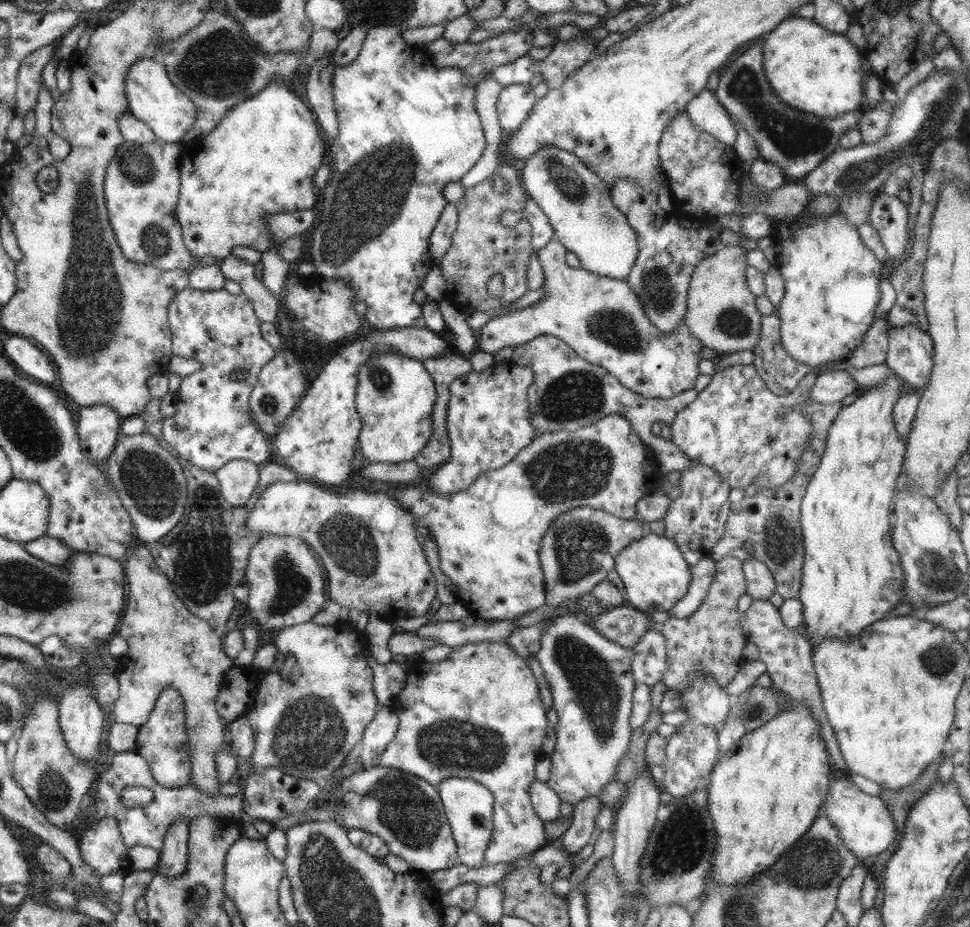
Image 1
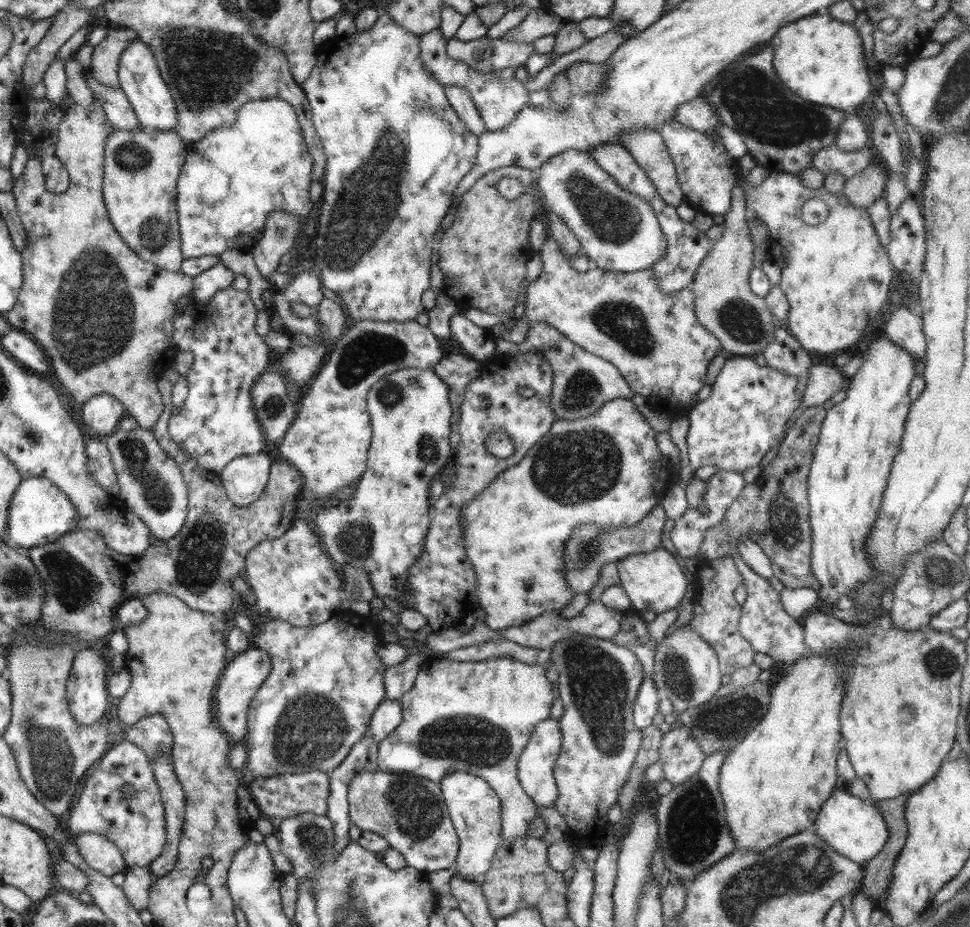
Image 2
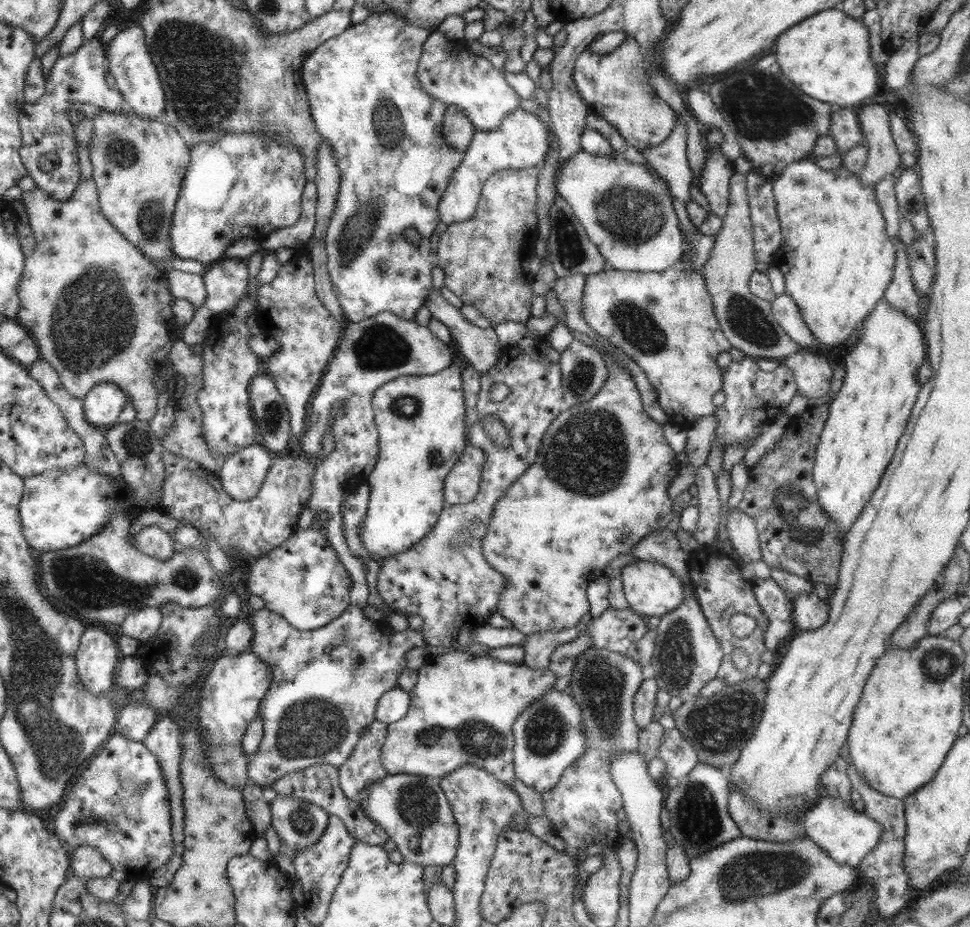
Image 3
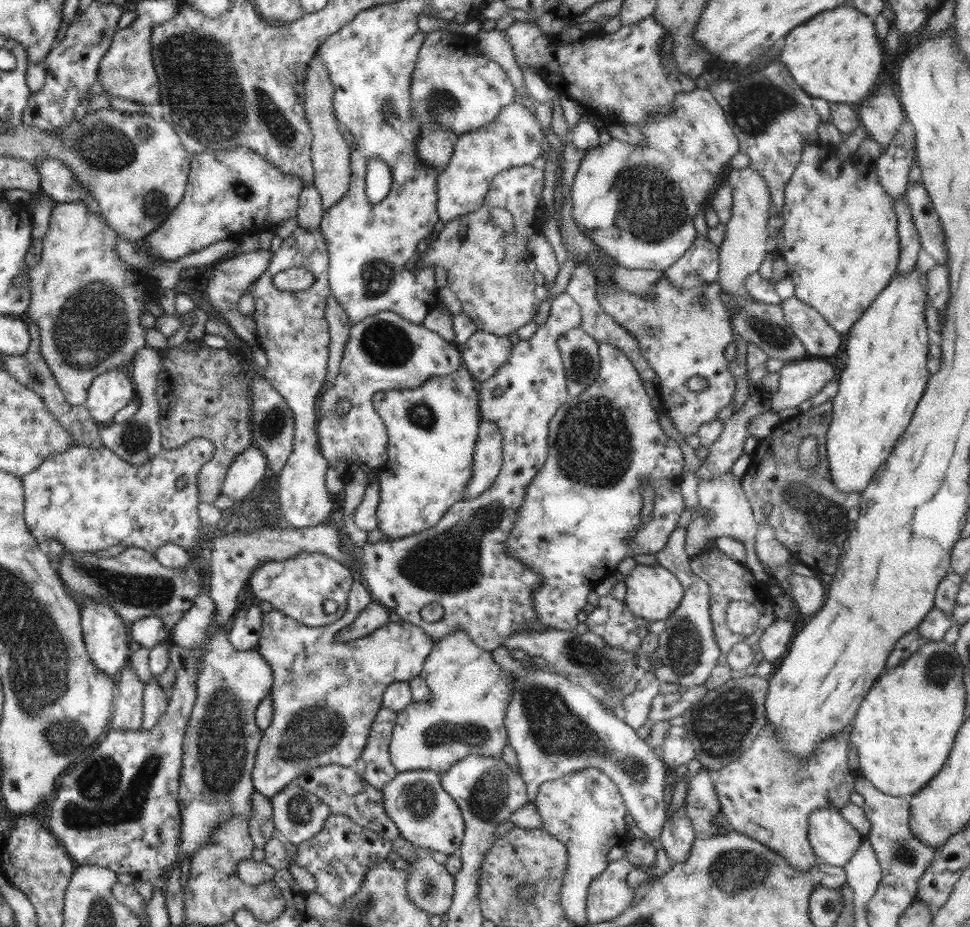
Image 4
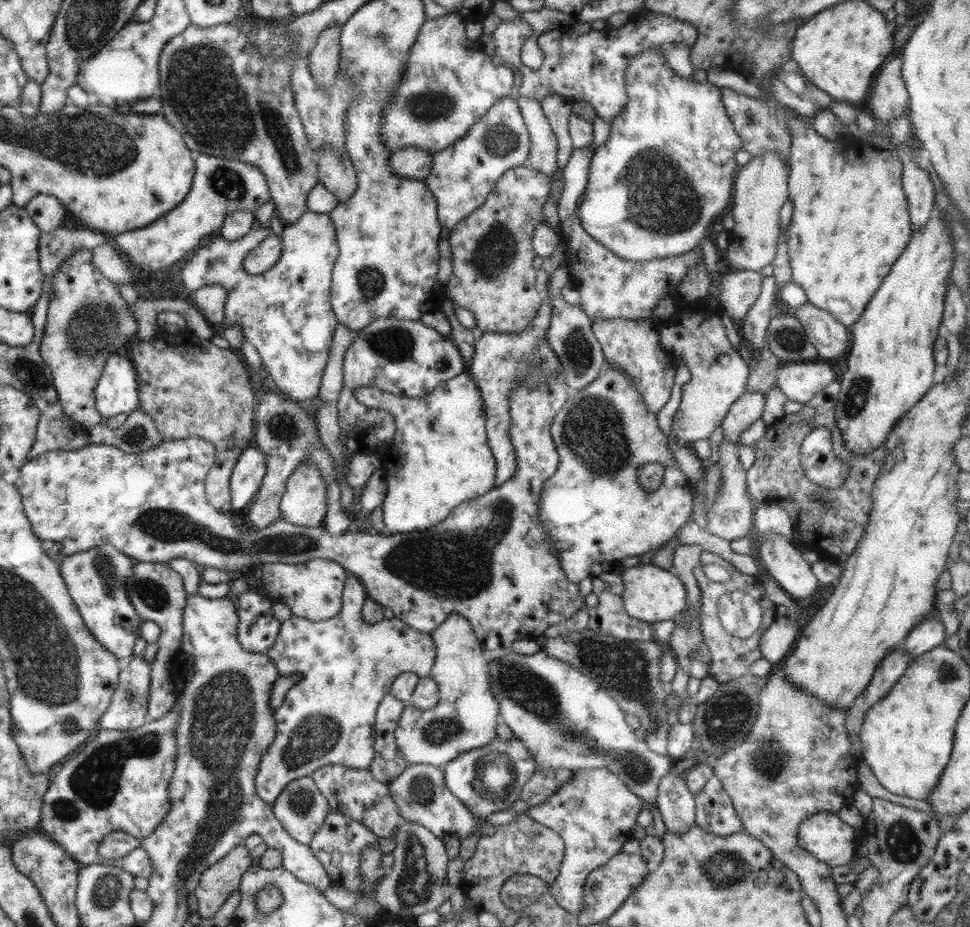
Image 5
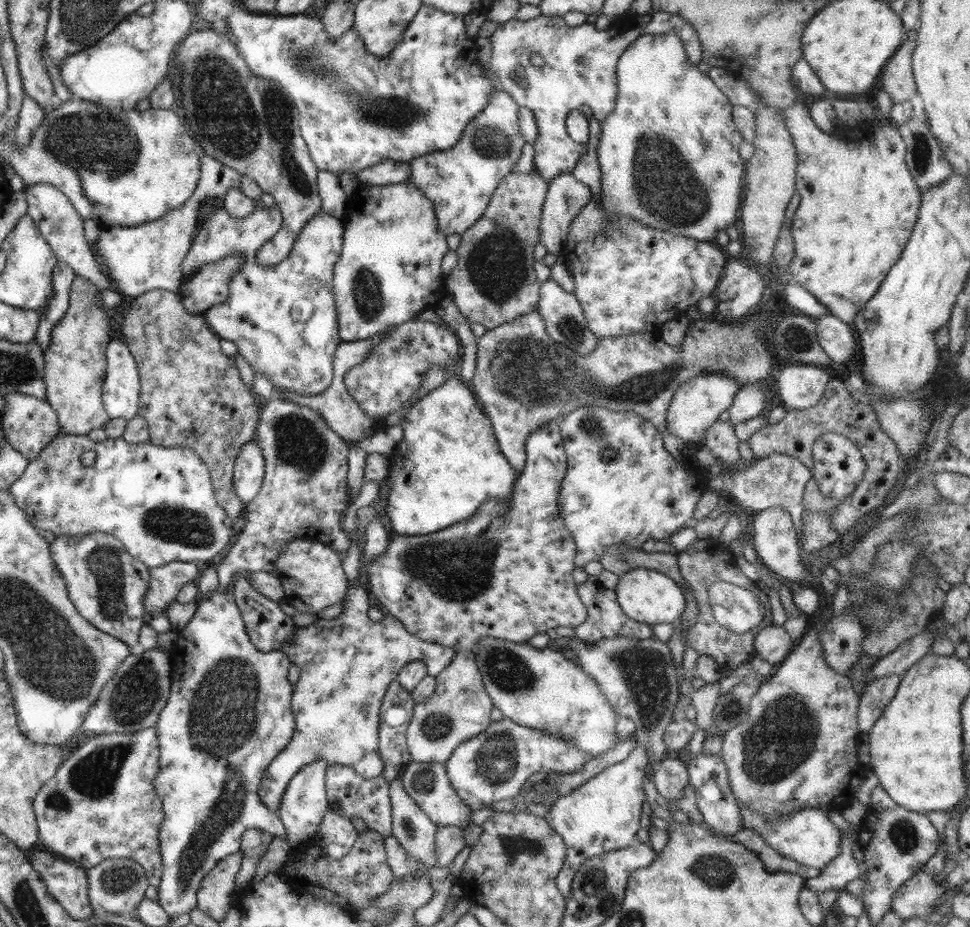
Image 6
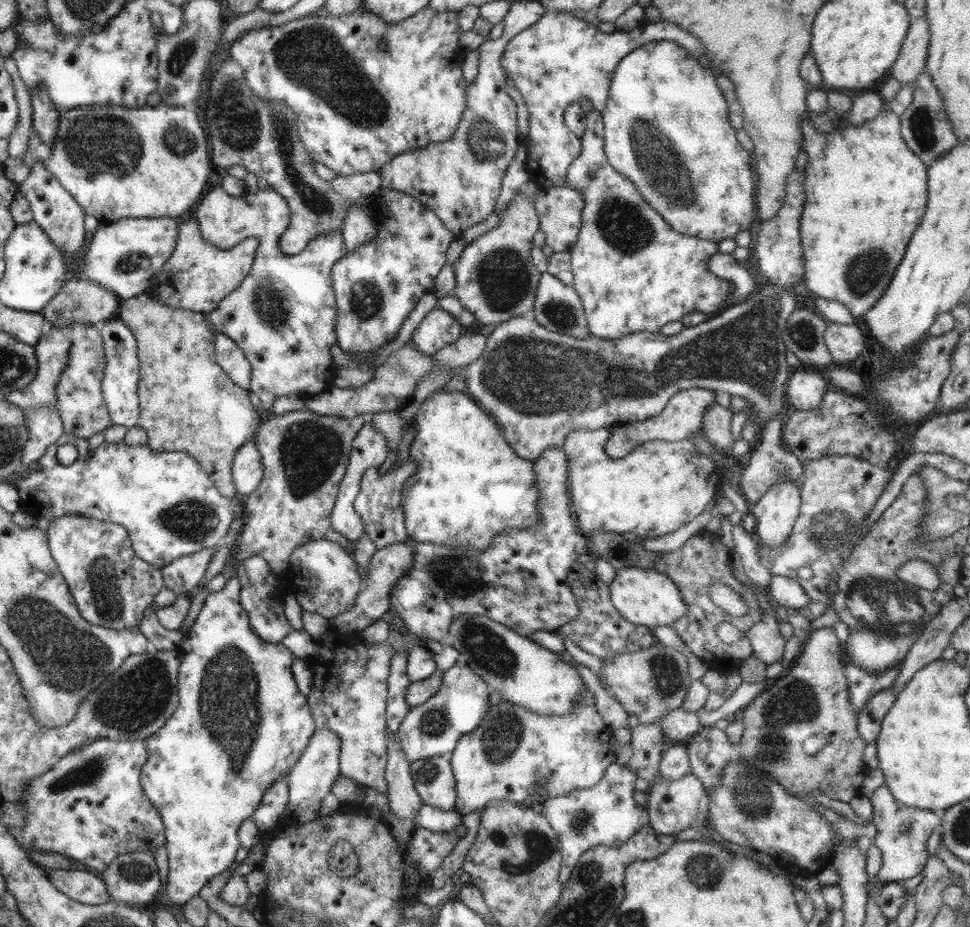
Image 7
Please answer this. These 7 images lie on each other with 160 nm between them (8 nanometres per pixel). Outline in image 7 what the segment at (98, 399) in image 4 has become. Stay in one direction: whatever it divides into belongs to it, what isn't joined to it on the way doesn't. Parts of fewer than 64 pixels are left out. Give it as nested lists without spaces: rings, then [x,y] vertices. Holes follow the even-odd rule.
[[[120,320],[104,322],[99,326],[99,333],[103,340],[107,360],[105,374],[101,382],[104,402],[113,424],[131,429],[138,426],[140,422],[139,394],[137,393],[138,381],[140,379],[140,361],[138,360],[135,334],[132,334],[130,328]]]

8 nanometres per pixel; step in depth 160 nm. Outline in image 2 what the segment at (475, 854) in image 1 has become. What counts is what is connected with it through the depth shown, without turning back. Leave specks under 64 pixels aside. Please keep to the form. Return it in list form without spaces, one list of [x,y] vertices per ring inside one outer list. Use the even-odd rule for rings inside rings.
[[[454,771],[439,783],[443,801],[459,838],[459,852],[454,864],[456,874],[467,881],[480,883],[482,875],[492,864],[497,848],[503,843],[499,796],[484,779],[466,772]]]

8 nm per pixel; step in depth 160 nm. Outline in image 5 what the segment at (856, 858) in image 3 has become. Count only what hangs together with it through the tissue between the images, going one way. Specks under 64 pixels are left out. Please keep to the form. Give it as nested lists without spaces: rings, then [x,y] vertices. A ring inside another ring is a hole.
[[[822,811],[811,814],[800,823],[798,838],[803,849],[807,850],[808,854],[812,854],[812,858],[818,862],[829,867],[852,864],[857,837],[854,835],[853,827],[844,823],[837,813]]]

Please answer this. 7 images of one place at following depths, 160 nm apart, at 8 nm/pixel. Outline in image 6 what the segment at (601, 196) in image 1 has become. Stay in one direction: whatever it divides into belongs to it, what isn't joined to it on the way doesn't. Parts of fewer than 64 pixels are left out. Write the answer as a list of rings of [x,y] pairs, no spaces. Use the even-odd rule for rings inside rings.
[[[673,32],[667,35],[644,35],[638,37],[630,46],[624,49],[620,55],[616,67],[618,81],[618,95],[616,96],[616,107],[614,111],[605,118],[601,124],[601,140],[597,148],[598,163],[602,171],[603,185],[603,208],[607,216],[623,214],[631,216],[650,229],[662,231],[687,238],[694,238],[698,241],[710,241],[718,236],[719,232],[737,225],[739,226],[739,210],[742,205],[743,192],[745,187],[745,164],[740,157],[739,146],[743,144],[743,138],[736,129],[732,118],[732,104],[722,91],[712,82],[709,75],[703,74],[697,65],[690,62],[684,50],[680,37]]]

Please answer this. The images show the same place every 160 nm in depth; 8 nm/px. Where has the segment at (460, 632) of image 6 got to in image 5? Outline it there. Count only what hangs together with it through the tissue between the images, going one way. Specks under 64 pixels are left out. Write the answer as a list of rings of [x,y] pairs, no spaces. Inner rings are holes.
[[[552,374],[542,380],[539,387],[520,385],[511,392],[509,437],[514,445],[517,465],[515,473],[502,486],[455,506],[439,525],[410,533],[369,534],[352,530],[333,535],[323,526],[296,526],[284,519],[260,530],[248,528],[242,532],[235,527],[230,514],[210,506],[207,501],[205,478],[214,464],[216,451],[211,442],[198,437],[162,441],[158,446],[136,454],[126,454],[115,446],[92,443],[76,450],[51,450],[29,459],[19,469],[19,477],[13,485],[21,494],[24,514],[33,533],[42,542],[60,542],[64,556],[96,548],[103,542],[143,563],[169,563],[172,559],[183,558],[228,574],[234,573],[236,578],[247,571],[256,571],[266,562],[296,564],[329,558],[361,580],[368,598],[386,609],[390,608],[395,618],[408,623],[414,630],[431,635],[448,616],[458,614],[471,624],[478,643],[486,651],[498,654],[506,652],[517,640],[540,640],[546,628],[572,619],[586,607],[578,585],[566,579],[557,548],[539,515],[543,484],[555,474],[560,464],[551,437],[551,424],[567,401],[563,383],[564,380]]]

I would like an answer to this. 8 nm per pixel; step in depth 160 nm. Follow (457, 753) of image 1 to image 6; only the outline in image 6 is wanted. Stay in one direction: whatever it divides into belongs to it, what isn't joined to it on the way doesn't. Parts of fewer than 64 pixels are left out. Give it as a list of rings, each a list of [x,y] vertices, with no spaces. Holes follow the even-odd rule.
[[[458,651],[435,679],[434,694],[415,703],[413,716],[405,732],[408,752],[415,763],[445,763],[459,744],[480,734],[491,722],[493,704],[474,654]]]

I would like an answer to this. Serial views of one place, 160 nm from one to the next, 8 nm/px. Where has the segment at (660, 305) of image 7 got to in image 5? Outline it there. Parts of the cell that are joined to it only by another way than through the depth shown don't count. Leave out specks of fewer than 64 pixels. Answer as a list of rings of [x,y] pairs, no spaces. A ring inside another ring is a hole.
[[[591,145],[573,149],[571,152],[570,159],[564,166],[563,191],[558,200],[561,242],[568,243],[565,265],[570,267],[571,282],[580,293],[579,306],[591,321],[601,318],[650,319],[661,298],[666,297],[673,298],[676,308],[682,308],[683,301],[677,290],[687,270],[703,261],[703,252],[699,246],[668,258],[632,262],[616,256],[584,231],[578,214],[578,205],[588,184],[590,164],[595,151]]]

